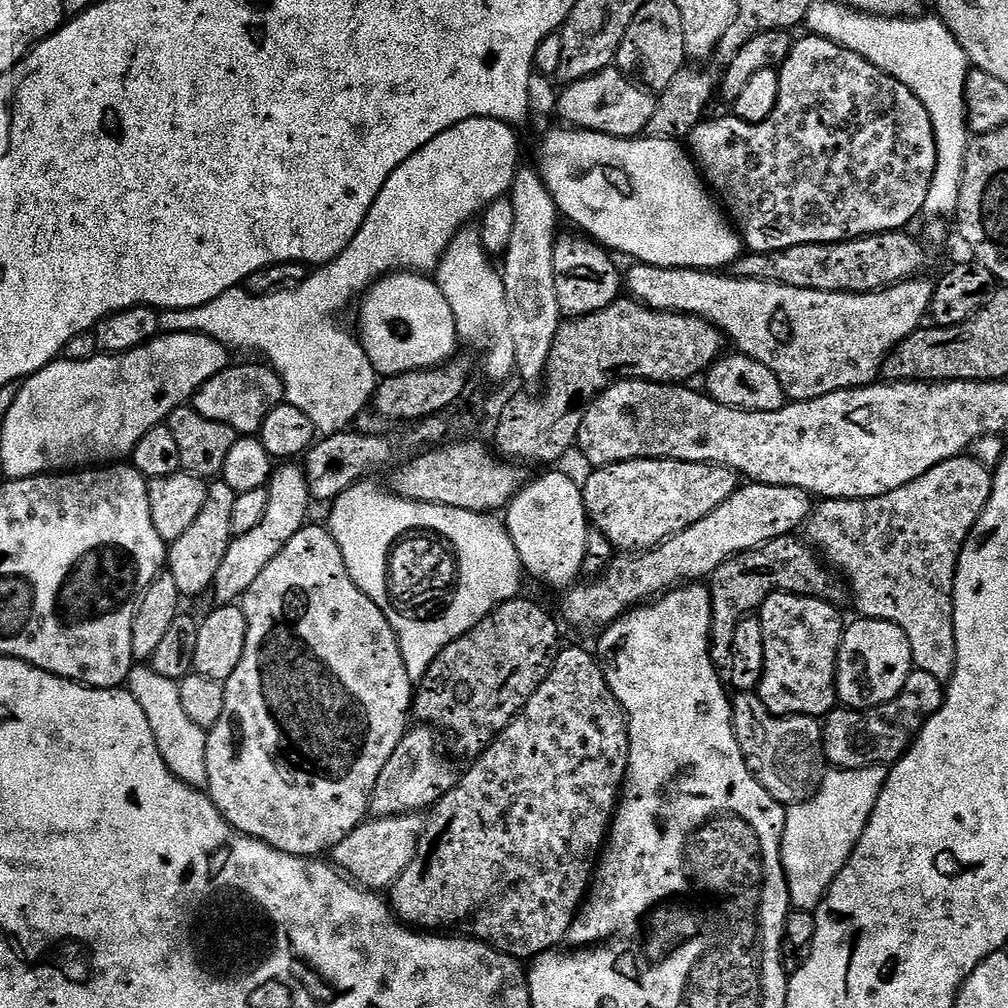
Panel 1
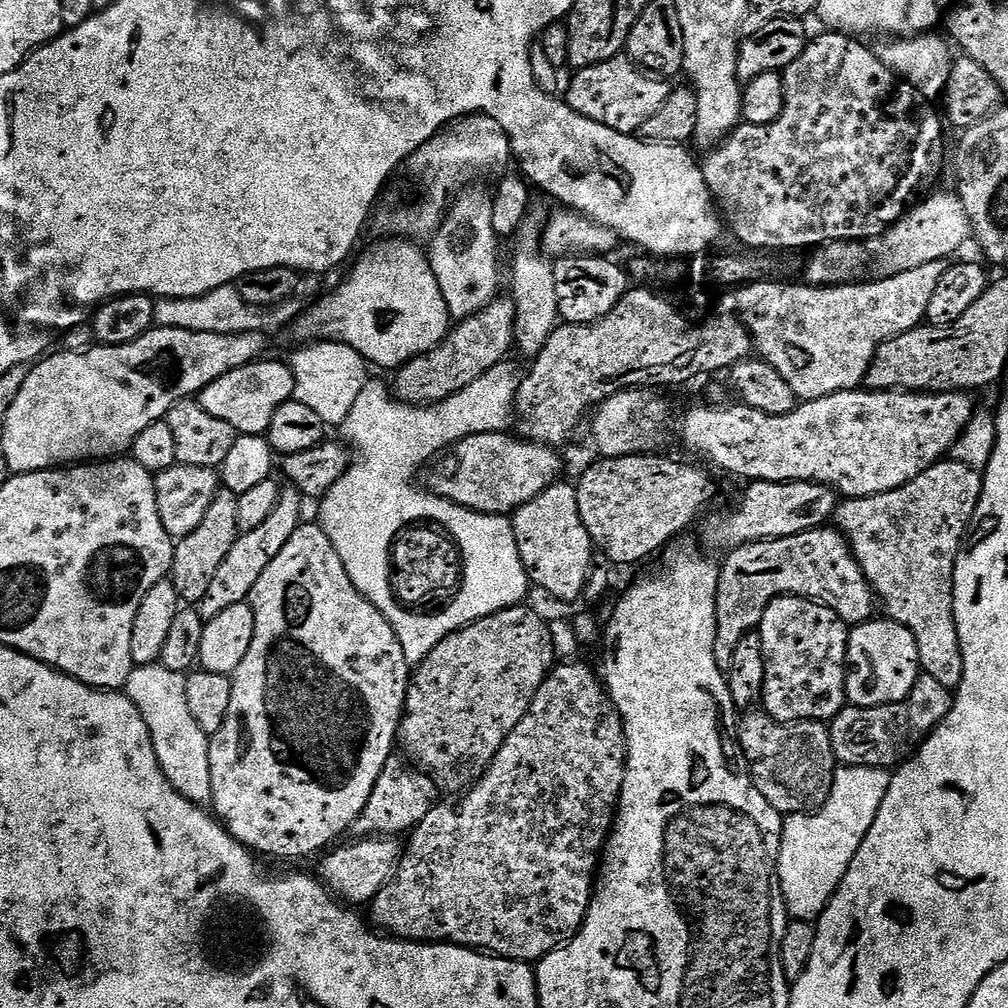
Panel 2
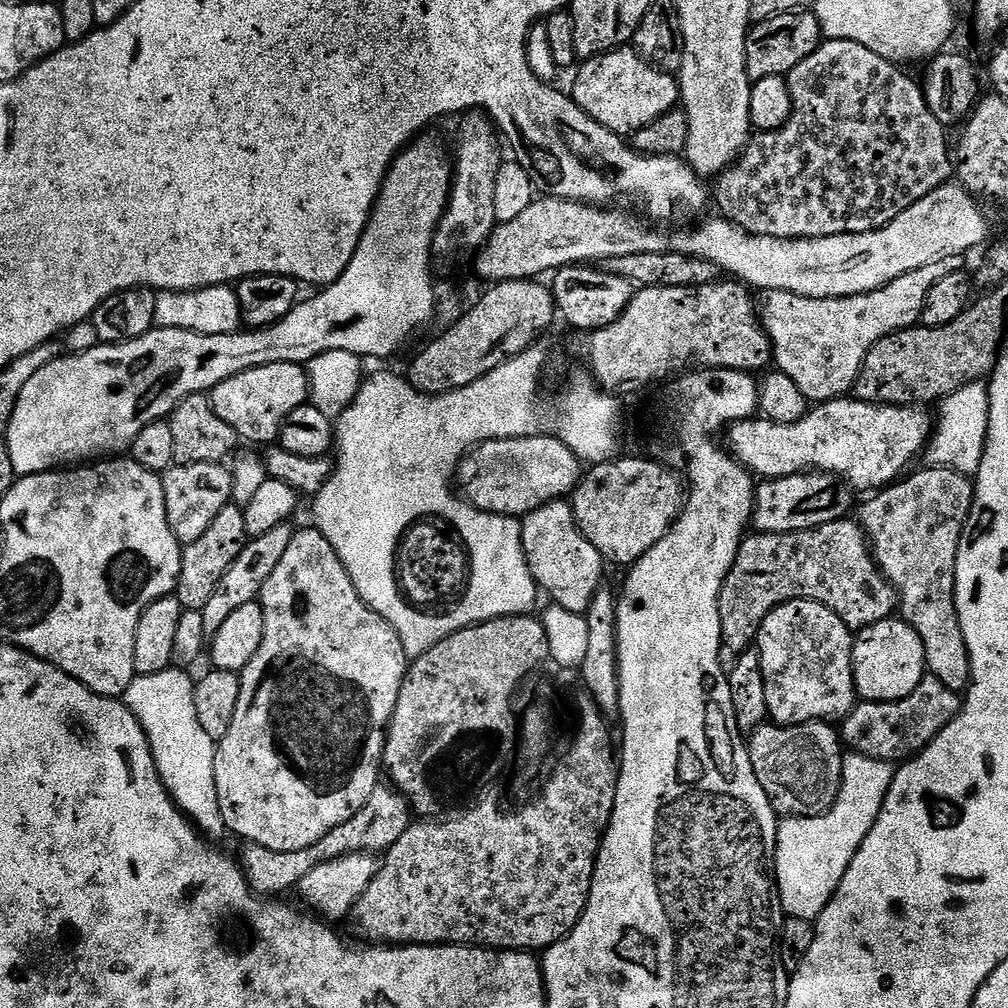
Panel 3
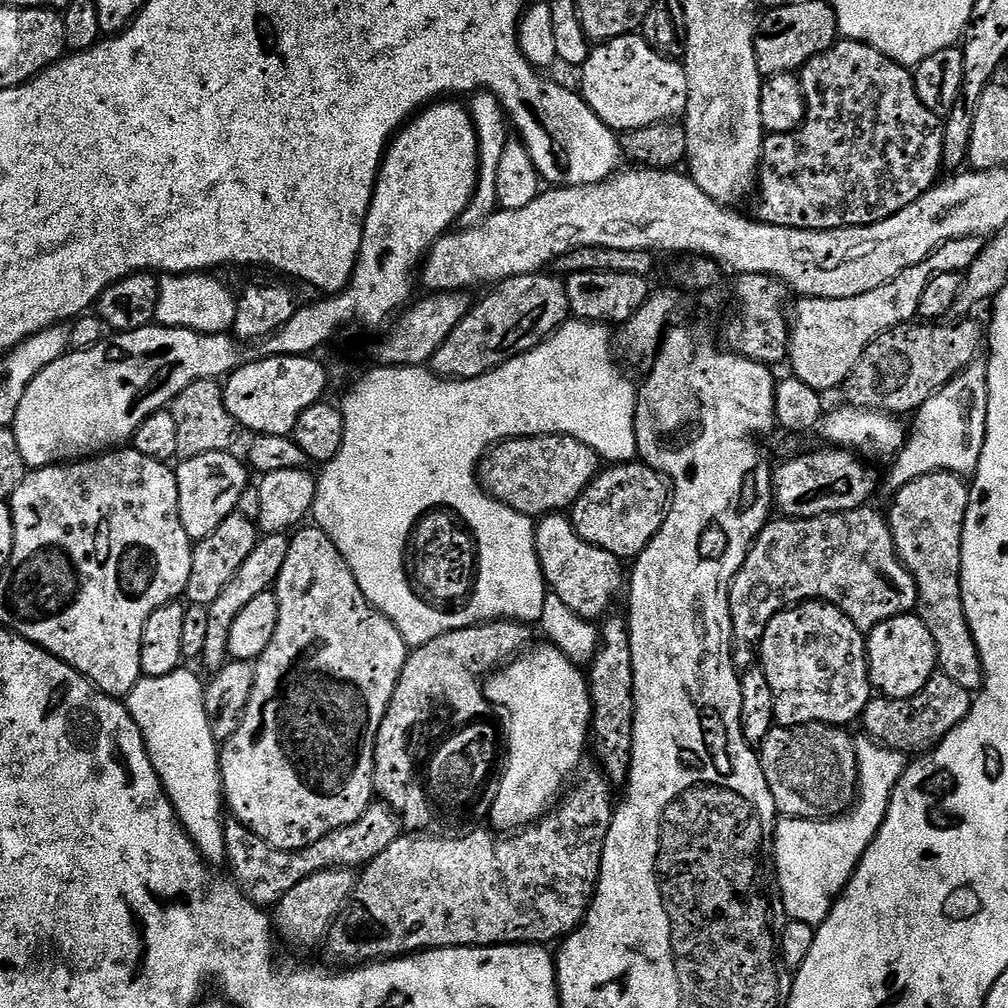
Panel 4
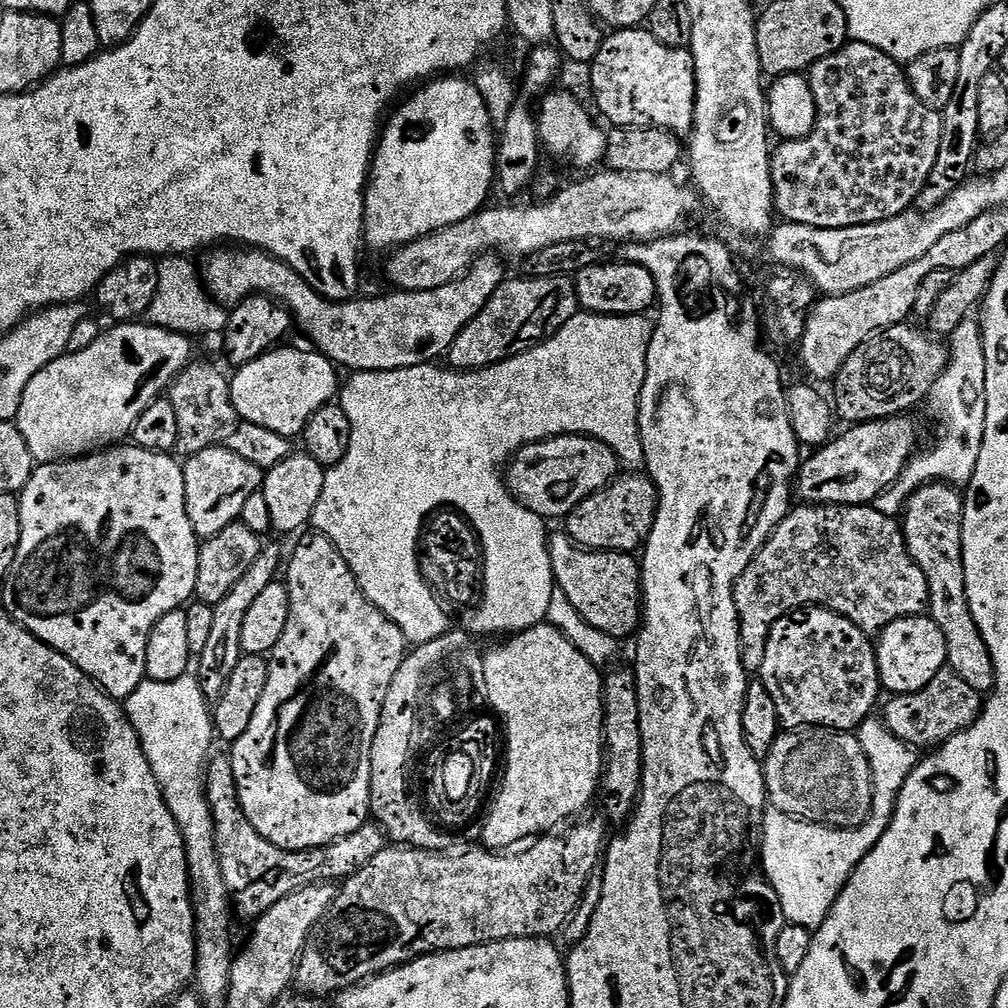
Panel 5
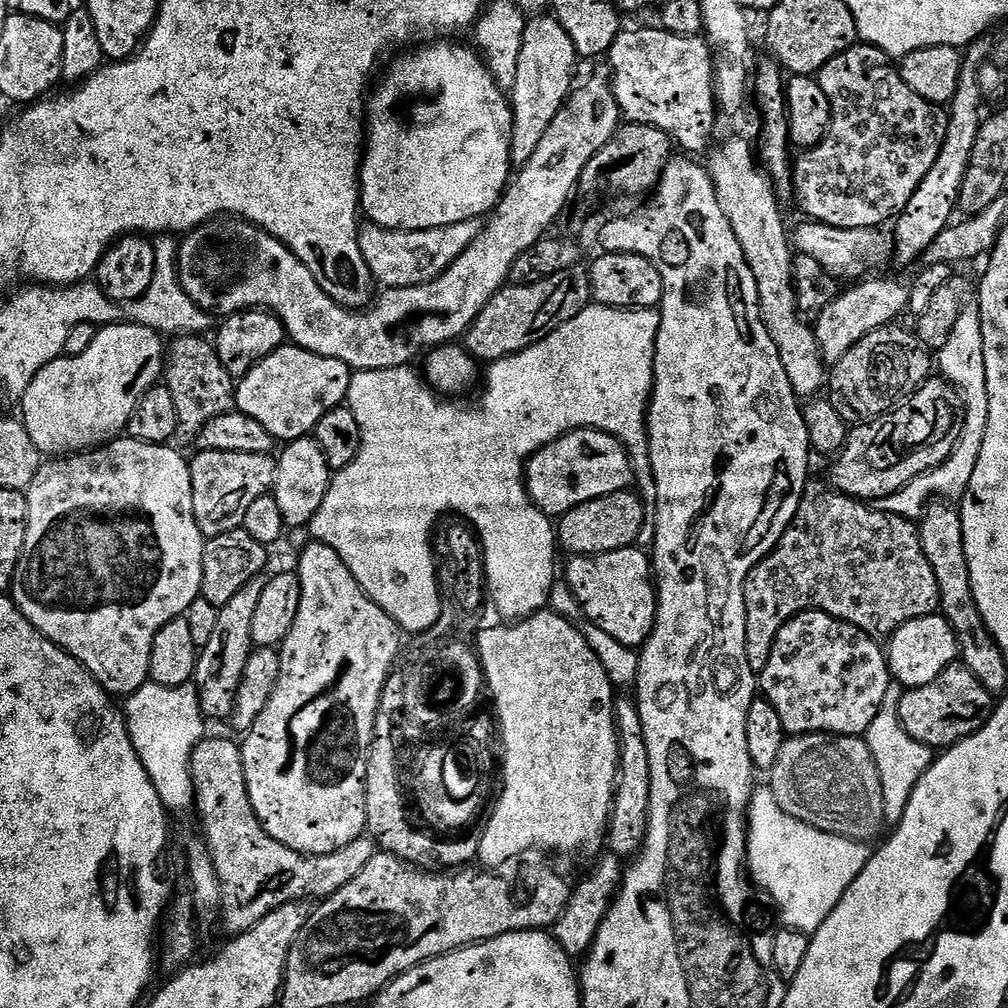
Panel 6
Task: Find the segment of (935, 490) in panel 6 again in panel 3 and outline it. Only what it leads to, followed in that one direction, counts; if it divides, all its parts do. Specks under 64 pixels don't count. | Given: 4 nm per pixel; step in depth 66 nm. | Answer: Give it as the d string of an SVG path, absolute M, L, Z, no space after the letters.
M977 382L962 386L954 394L939 401L940 420L935 421L931 440L928 441L922 460L925 465L934 468L952 468L962 475L975 477L980 469L982 454L986 450L988 441L988 427L990 426L990 398L988 384Z

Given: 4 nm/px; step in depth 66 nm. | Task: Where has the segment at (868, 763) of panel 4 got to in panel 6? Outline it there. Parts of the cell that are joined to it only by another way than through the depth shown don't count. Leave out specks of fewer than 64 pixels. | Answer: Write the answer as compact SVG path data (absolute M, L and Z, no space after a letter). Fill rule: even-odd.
M893 682L886 690L886 698L870 722L866 739L870 746L870 754L874 754L874 762L878 766L878 774L882 778L882 798L884 799L884 818L888 822L898 822L910 802L910 794L914 794L914 786L918 786L918 778L926 774L926 770L934 759L933 749L927 748L922 742L910 738L902 726L902 718L898 714L900 699L905 689ZM757 787L753 791L752 800L748 804L748 862L746 867L756 887L763 888L774 898L783 927L809 934L817 932L822 922L830 918L834 906L842 902L842 894L850 890L850 882L854 882L854 878L862 874L869 855L870 848L867 843L826 834L786 814L786 810L782 810L776 804L771 787Z

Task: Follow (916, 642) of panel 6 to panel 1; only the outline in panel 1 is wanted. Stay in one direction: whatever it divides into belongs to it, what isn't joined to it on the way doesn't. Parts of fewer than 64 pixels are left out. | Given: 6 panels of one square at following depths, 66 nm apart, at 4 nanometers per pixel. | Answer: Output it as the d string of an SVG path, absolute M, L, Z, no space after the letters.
M856 618L849 623L844 630L844 636L840 639L840 650L836 654L836 694L839 703L845 708L877 708L894 698L906 686L906 678L914 671L912 663L912 651L906 634L894 622L885 620L870 620Z

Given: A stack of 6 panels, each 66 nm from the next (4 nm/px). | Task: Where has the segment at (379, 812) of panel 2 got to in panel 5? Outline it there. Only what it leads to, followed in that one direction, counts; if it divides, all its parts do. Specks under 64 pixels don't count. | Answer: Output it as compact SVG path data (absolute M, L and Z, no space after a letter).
M213 755L209 759L206 769L206 783L208 785L208 805L212 811L214 826L216 827L218 858L222 862L222 878L226 878L226 886L231 895L235 911L239 915L241 912L244 916L259 918L263 912L270 910L270 906L274 906L274 902L282 902L282 898L286 898L286 894L294 894L294 890L304 888L307 884L320 881L346 881L354 874L358 874L358 870L362 870L362 866L366 866L378 854L382 854L382 850L386 847L383 828L375 822L369 822L363 824L358 830L354 830L354 834L350 834L346 838L338 838L333 844L328 844L319 850L283 852L278 846L266 842L266 838L262 838L262 834L258 834L258 830L254 830L254 826L250 826L238 798L238 790L234 782L234 766L227 755Z

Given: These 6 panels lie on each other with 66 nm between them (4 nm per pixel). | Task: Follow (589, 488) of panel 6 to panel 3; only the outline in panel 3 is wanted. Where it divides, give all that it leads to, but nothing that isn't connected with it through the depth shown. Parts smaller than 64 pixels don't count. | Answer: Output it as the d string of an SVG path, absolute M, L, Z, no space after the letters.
M555 434L515 436L509 440L486 440L471 449L460 462L458 484L464 487L463 499L473 504L479 512L493 512L499 516L523 518L552 500L571 497L580 484L580 460L567 448L565 441Z

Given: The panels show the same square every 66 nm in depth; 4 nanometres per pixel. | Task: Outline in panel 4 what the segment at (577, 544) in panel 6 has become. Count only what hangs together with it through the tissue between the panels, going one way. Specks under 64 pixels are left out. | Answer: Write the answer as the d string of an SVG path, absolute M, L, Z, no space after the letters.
M643 462L631 464L614 464L596 473L596 477L588 483L586 490L573 502L570 519L574 530L588 544L614 554L621 562L635 561L636 557L650 546L654 534L662 530L662 522L668 513L670 488L665 477Z

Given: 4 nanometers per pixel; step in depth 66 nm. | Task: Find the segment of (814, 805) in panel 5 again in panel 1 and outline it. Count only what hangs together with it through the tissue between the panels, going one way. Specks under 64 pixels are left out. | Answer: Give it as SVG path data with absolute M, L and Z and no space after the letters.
M741 692L731 697L732 725L738 738L738 746L744 755L746 766L754 778L780 804L791 806L812 799L822 786L825 772L829 771L828 759L824 756L824 729L814 716L774 716L761 702L759 695Z

